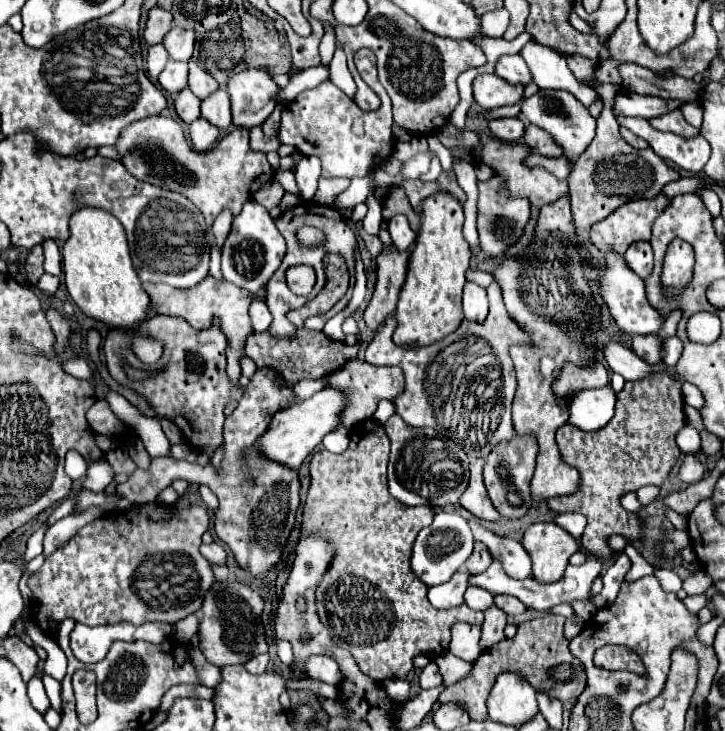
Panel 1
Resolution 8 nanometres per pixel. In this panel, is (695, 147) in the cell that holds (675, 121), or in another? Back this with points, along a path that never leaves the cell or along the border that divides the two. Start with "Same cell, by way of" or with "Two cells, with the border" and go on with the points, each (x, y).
Two cells, with the border (650, 121), (650, 124), (654, 128), (657, 128), (661, 131), (673, 132), (678, 134), (678, 136), (694, 137), (697, 136), (699, 133)

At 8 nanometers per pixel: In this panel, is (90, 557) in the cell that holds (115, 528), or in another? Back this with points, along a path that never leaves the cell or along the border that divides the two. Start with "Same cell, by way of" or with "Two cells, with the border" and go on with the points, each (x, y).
Same cell, by way of (107, 538)

